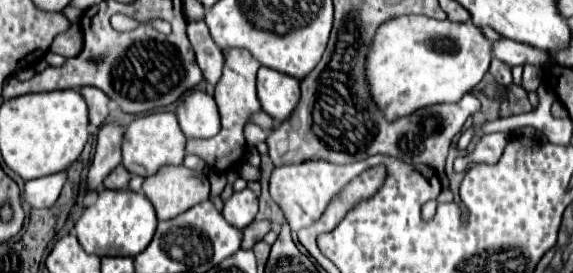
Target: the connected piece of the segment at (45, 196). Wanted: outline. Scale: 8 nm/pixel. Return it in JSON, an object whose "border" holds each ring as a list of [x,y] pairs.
{"border":[[[56,173],[40,179],[32,179],[24,183],[24,201],[32,209],[42,209],[42,207],[52,207],[66,183],[66,173]]]}

